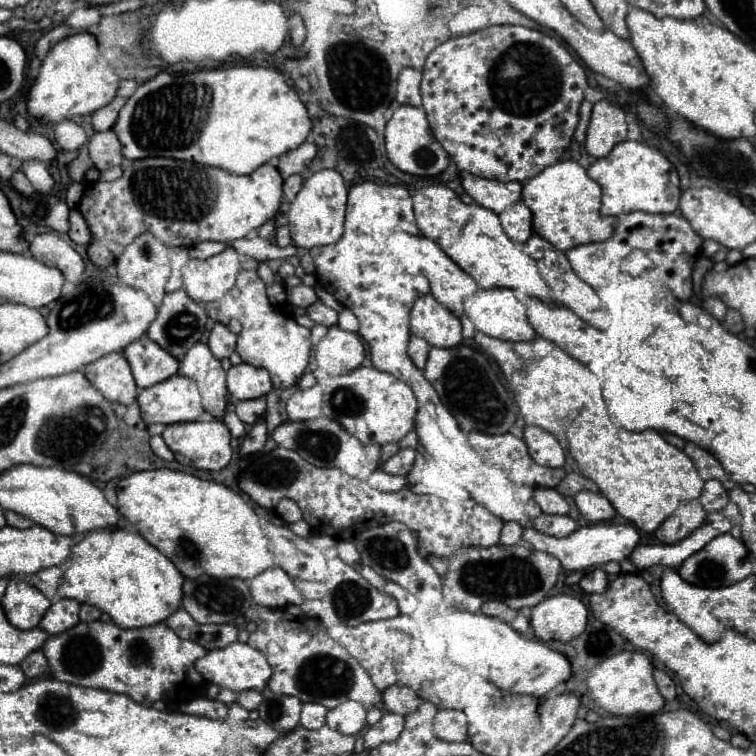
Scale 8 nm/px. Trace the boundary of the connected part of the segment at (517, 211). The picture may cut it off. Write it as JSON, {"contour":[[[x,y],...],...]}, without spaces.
{"contour":[[[516,203],[510,209],[506,209],[504,213],[498,215],[502,221],[502,227],[506,231],[506,235],[512,241],[518,243],[526,243],[532,235],[534,235],[534,227],[532,227],[532,211],[526,207],[526,203]]]}

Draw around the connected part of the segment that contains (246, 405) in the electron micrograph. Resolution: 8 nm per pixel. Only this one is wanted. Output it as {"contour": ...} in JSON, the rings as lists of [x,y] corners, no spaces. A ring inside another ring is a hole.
{"contour":[[[246,399],[246,401],[236,401],[236,413],[238,417],[244,421],[244,423],[250,423],[254,425],[260,415],[264,413],[266,409],[266,399]]]}

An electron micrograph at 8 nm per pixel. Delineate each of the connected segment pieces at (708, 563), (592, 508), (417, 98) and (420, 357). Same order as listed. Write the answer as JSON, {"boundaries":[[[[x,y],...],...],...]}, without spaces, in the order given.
{"boundaries":[[[[730,533],[718,535],[716,539],[712,539],[706,547],[702,547],[694,555],[690,555],[678,567],[678,575],[684,581],[700,585],[700,587],[726,587],[726,585],[734,585],[734,583],[746,579],[752,573],[754,573],[754,563],[750,561],[750,557],[746,553],[744,543],[738,541],[738,539],[734,539]]],[[[580,491],[576,497],[576,507],[580,511],[580,515],[590,521],[590,523],[598,523],[598,521],[610,521],[616,515],[616,509],[612,507],[612,503],[602,495],[602,493],[594,493],[594,491]]],[[[402,69],[398,75],[398,89],[396,89],[396,101],[398,103],[408,103],[414,107],[422,105],[422,95],[420,95],[420,81],[422,73],[418,69]]],[[[416,335],[410,337],[410,343],[408,343],[408,355],[410,355],[412,363],[414,363],[418,369],[424,369],[428,351],[430,351],[430,345],[428,345],[424,339],[420,339],[420,337],[416,337]]]]}

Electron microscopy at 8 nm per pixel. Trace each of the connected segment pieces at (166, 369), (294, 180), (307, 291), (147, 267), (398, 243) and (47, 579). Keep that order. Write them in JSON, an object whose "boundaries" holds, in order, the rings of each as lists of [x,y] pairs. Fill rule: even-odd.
{"boundaries":[[[[146,335],[130,343],[130,347],[124,349],[124,357],[130,363],[132,375],[140,389],[152,387],[178,375],[180,361],[174,359],[168,351],[162,351],[162,347],[158,347],[158,343]]],[[[300,175],[286,177],[286,181],[284,181],[284,195],[286,195],[286,199],[292,201],[296,197],[296,193],[300,191],[300,187],[302,187],[302,177]]],[[[296,285],[296,287],[288,287],[286,289],[286,301],[294,307],[302,307],[306,309],[308,305],[312,305],[316,301],[316,293],[312,287],[306,287],[306,285]]],[[[148,231],[138,235],[116,261],[118,277],[124,285],[144,291],[156,307],[166,295],[164,285],[170,277],[168,247]]],[[[396,233],[396,239],[392,243],[392,251],[408,273],[420,273],[430,281],[430,289],[432,289],[432,295],[436,301],[440,301],[456,317],[460,317],[464,313],[464,299],[466,299],[466,295],[474,295],[474,291],[478,291],[478,285],[432,239]]],[[[48,567],[42,569],[38,573],[34,573],[32,577],[24,577],[28,583],[32,583],[34,587],[38,587],[48,599],[54,599],[58,583],[62,581],[62,569],[60,567]]]]}

